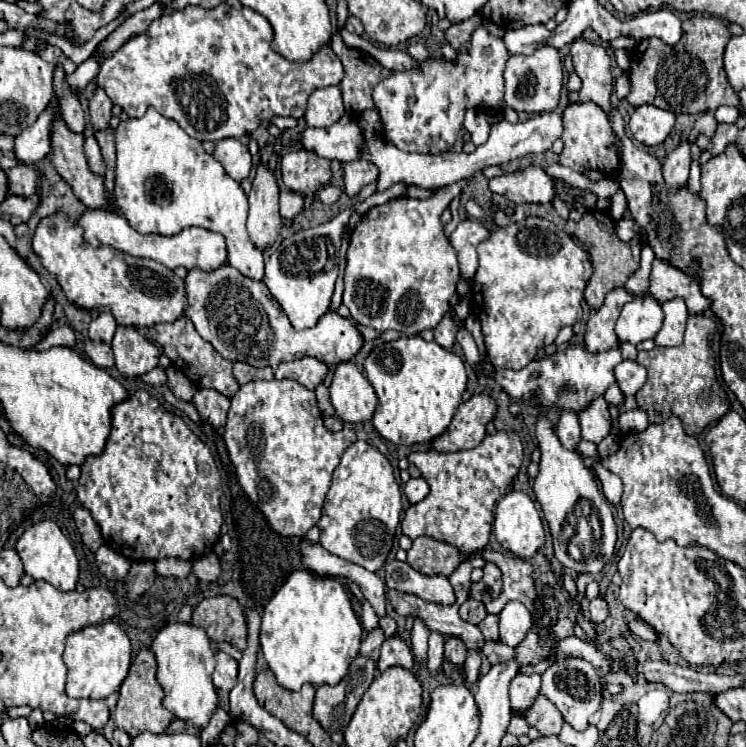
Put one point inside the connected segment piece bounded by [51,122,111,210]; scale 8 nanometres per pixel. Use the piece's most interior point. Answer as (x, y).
(67, 154)

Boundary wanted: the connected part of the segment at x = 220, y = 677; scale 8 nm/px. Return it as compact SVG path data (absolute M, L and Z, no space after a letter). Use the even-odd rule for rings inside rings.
M217 652L215 660L217 660L217 666L213 672L213 684L221 692L231 692L237 682L237 660L233 660L225 652Z

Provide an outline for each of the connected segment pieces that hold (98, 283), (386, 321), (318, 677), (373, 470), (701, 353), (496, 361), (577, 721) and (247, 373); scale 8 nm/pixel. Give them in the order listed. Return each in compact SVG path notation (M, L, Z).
M65 214L41 220L33 236L33 250L73 304L87 310L111 310L117 324L151 328L161 322L175 322L183 316L187 306L183 278L155 260L135 258L109 246L91 246L83 240L81 228L75 222L69 222Z
M467 180L445 186L433 192L429 198L413 200L413 198L395 198L387 204L371 208L361 216L359 224L353 228L347 248L347 268L345 268L345 292L343 304L351 310L351 318L357 324L371 326L375 330L397 330L407 336L419 334L425 328L435 328L449 310L449 298L457 286L457 254L451 242L443 234L443 224L439 216L445 208L449 208L451 200L459 196L461 188Z
M295 570L291 578L275 592L261 616L261 650L275 672L277 682L287 690L299 690L305 682L319 686L319 684L339 684L341 678L347 674L349 664L359 654L361 644L361 624L351 608L351 601L341 582L331 576L317 576L309 570Z
M357 440L345 450L341 464L333 472L333 482L323 504L323 516L317 524L321 530L321 546L351 564L377 572L393 546L401 508L401 492L389 460L377 448Z
M703 314L689 316L685 340L681 346L675 348L655 346L649 352L639 352L637 362L647 368L647 382L635 394L635 398L639 408L643 406L643 410L647 412L651 424L659 424L661 420L667 420L675 412L681 418L685 432L693 436L693 434L701 434L705 426L715 424L729 410L727 394L723 388L717 386L715 360L709 346L709 334L713 332L713 326L715 326L713 320Z
M531 216L491 232L491 236L477 246L477 252L479 268L471 282L471 294L473 304L479 310L477 316L483 328L487 354L495 368L521 370L535 358L537 350L555 342L555 336L563 326L573 326L581 318L583 292L593 274L591 260L567 232L559 230L549 220Z
M565 658L553 664L543 674L541 694L547 696L563 714L565 722L575 730L585 730L589 726L589 716L601 708L601 678L599 672L583 658Z
M235 362L233 376L239 384L247 384L253 380L273 380L273 370L269 366L267 368L253 368L245 362Z

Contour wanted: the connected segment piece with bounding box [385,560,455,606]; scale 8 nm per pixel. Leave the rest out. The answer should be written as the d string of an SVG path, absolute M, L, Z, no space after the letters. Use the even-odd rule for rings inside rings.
M389 562L385 566L385 584L387 588L415 594L427 602L433 598L443 606L451 606L455 602L455 594L447 576L423 576L415 572L407 562Z

